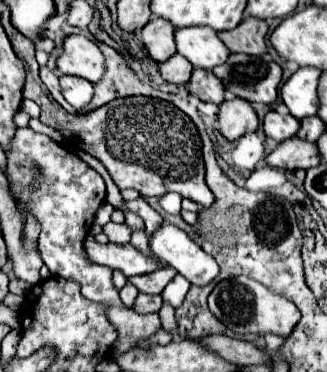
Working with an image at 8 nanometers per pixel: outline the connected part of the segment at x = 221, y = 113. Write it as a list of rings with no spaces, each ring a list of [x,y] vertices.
[[[242,98],[224,100],[218,110],[218,130],[220,134],[234,142],[246,132],[254,132],[258,128],[258,116],[250,102]]]

